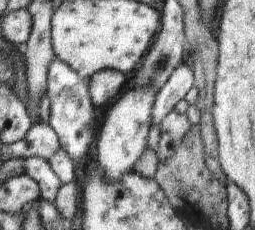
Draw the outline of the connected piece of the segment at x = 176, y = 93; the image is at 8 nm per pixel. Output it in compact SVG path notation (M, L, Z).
M185 63L167 79L167 83L159 88L152 108L152 124L160 125L161 121L173 111L176 104L183 100L189 90L194 87L194 74L189 63Z

